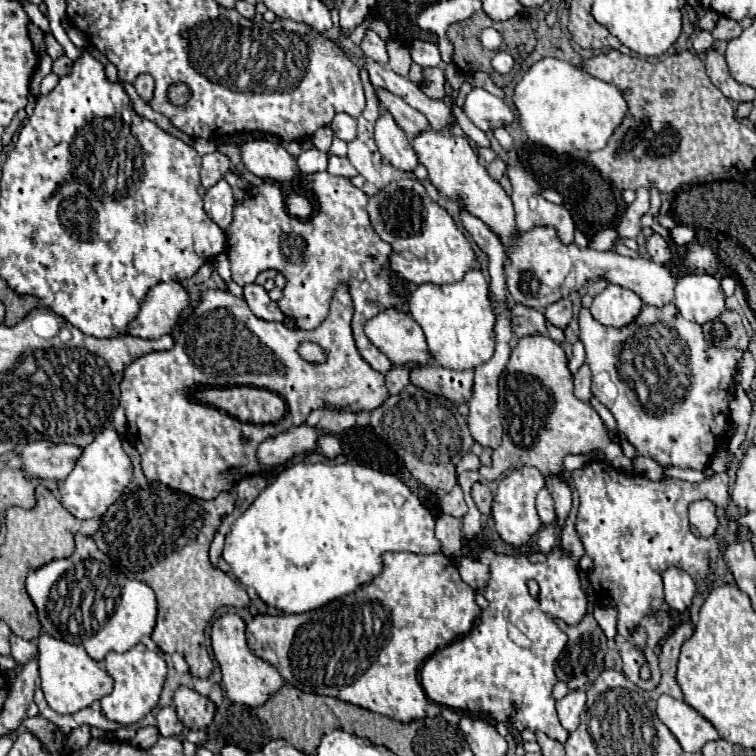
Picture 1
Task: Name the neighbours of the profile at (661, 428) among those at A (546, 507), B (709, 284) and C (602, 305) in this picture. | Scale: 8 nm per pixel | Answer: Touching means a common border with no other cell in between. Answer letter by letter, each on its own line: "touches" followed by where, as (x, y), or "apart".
A: apart
B: touches (685, 317)
C: touches (610, 326)

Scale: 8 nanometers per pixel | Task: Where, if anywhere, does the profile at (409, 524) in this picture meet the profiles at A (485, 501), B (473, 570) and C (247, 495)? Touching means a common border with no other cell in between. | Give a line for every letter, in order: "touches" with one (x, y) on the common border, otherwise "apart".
A: apart
B: apart
C: touches (246, 508)

